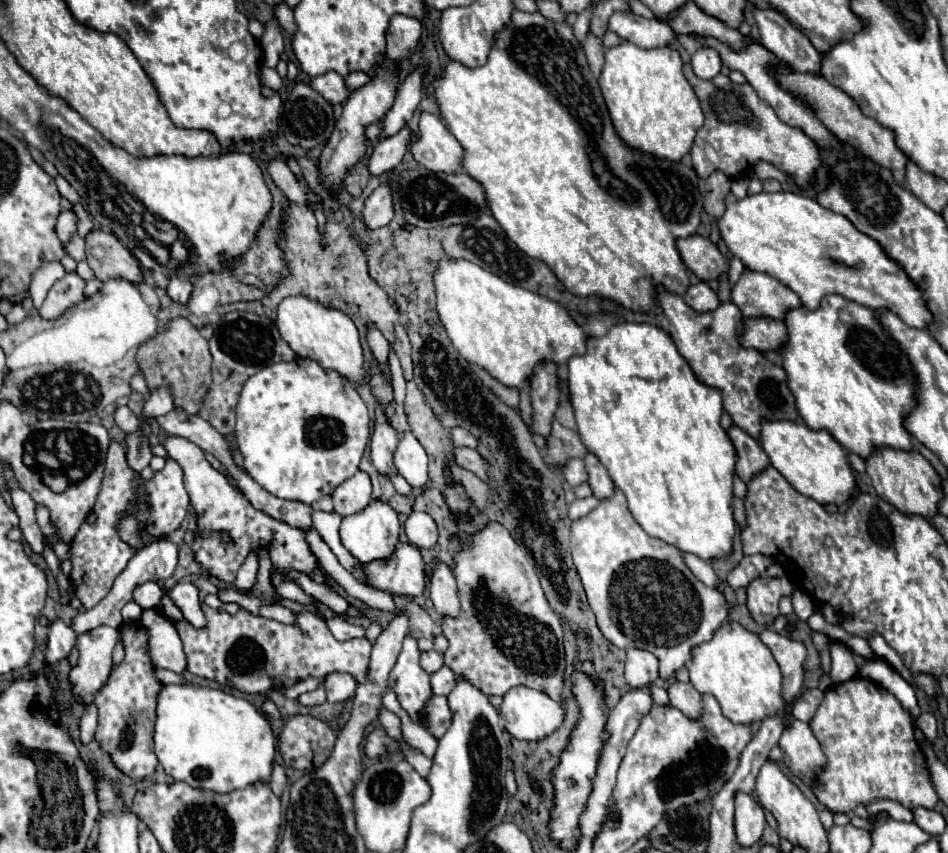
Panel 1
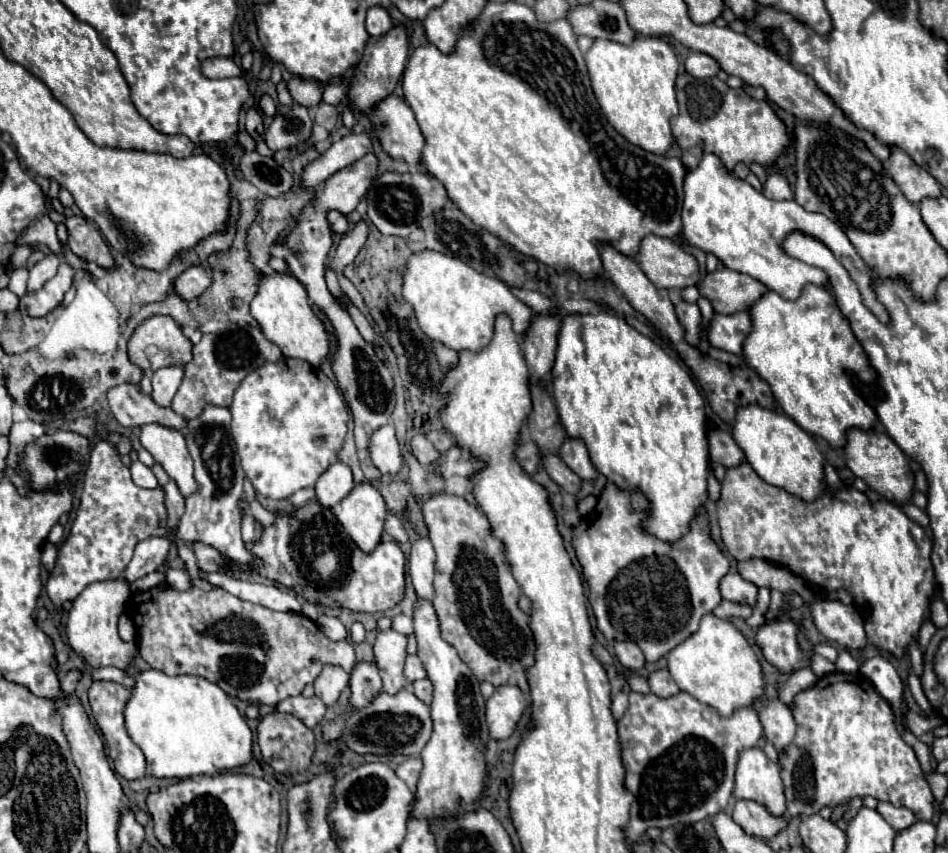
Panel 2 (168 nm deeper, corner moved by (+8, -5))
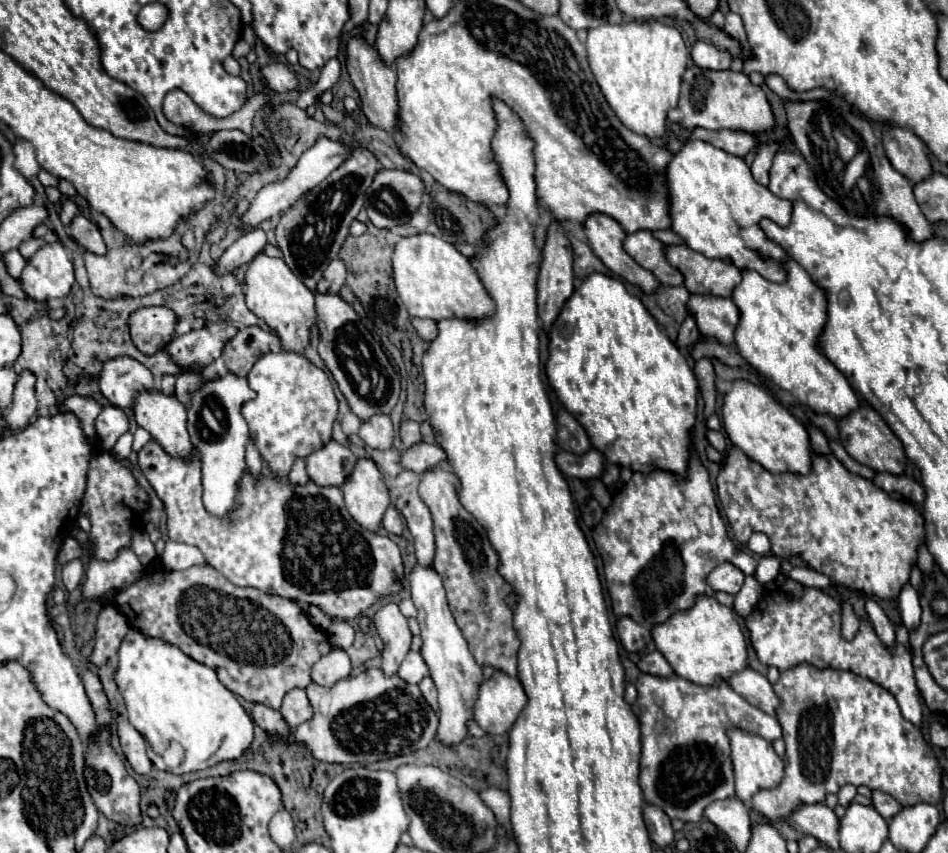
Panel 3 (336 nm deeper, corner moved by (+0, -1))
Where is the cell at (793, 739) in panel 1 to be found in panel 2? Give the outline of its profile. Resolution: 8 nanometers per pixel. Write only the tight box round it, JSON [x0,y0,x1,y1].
[760,699,796,753]

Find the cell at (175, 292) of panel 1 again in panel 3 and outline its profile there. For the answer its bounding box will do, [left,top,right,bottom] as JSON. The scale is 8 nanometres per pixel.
[216,227,266,275]

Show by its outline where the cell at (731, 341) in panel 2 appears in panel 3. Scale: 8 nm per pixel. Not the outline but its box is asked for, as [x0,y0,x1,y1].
[686,293,740,343]

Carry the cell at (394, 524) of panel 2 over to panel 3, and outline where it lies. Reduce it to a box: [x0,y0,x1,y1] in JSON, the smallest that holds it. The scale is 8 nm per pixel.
[382,507,404,535]

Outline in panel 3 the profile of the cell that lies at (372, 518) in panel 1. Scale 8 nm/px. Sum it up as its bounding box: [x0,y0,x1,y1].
[342,459,390,531]

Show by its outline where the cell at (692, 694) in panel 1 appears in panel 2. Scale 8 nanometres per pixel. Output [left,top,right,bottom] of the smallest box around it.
[648,671,680,697]

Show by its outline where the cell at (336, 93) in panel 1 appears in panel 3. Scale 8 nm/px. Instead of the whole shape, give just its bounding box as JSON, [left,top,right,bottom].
[260,63,298,93]

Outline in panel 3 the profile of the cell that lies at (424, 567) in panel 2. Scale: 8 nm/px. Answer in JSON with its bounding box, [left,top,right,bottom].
[390,469,434,565]

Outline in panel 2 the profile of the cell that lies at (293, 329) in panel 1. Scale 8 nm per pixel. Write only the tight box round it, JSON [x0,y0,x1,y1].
[250,273,334,367]

